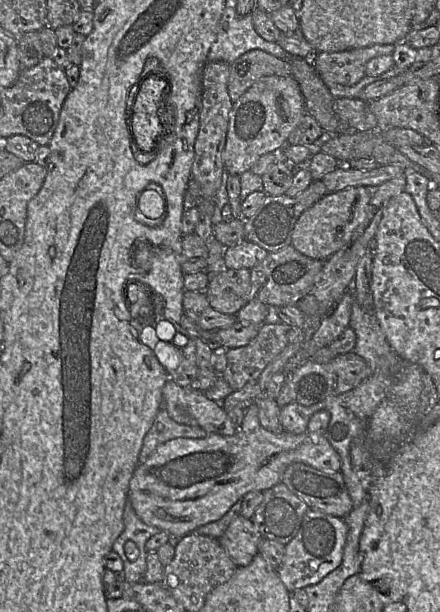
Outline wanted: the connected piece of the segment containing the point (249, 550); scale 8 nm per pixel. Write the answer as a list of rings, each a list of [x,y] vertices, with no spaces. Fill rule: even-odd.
[[[239,515],[218,541],[237,567],[245,567],[259,553],[258,544],[261,539],[262,535],[253,521]]]

